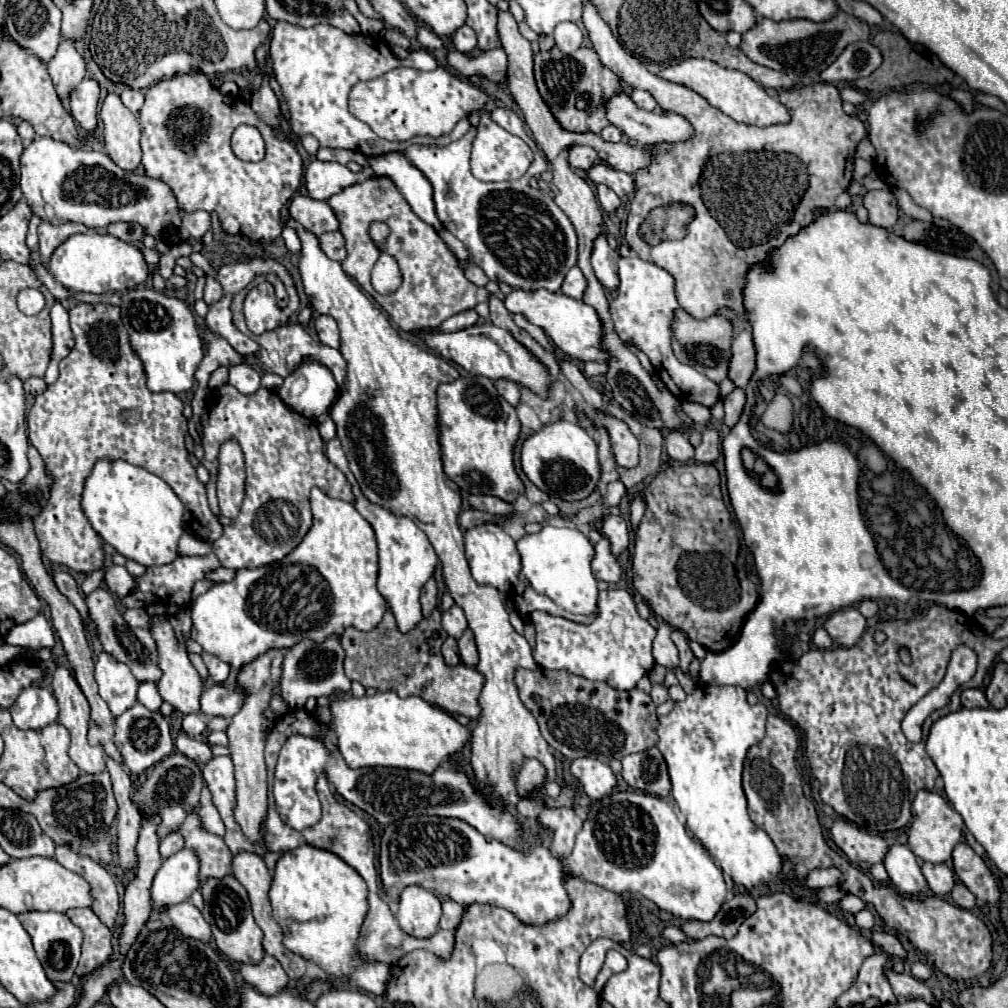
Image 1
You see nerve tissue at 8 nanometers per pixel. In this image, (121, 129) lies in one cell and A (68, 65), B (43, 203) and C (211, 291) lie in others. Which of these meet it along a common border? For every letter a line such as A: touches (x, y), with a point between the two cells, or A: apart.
A: apart
B: touches (118, 165)
C: apart

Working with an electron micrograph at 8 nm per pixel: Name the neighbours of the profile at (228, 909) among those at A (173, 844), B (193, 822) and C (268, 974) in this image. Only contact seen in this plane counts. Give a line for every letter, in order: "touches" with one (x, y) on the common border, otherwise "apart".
A: apart
B: touches (216, 878)
C: touches (251, 964)

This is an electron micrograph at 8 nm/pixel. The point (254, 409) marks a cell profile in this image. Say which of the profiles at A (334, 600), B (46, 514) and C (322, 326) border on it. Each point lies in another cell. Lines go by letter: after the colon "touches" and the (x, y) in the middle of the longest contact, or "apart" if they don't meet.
A: touches (307, 530)
B: touches (208, 503)
C: apart

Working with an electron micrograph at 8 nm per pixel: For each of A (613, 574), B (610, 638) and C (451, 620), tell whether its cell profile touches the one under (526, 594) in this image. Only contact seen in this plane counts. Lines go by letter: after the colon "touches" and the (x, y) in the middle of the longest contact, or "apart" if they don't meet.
A: touches (590, 564)
B: touches (566, 617)
C: apart

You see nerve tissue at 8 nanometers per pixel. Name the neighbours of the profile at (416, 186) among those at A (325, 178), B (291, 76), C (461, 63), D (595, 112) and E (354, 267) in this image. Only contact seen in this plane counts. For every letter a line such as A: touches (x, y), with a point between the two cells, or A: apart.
A: touches (372, 170)
B: touches (386, 153)
C: apart
D: apart
E: touches (407, 202)

